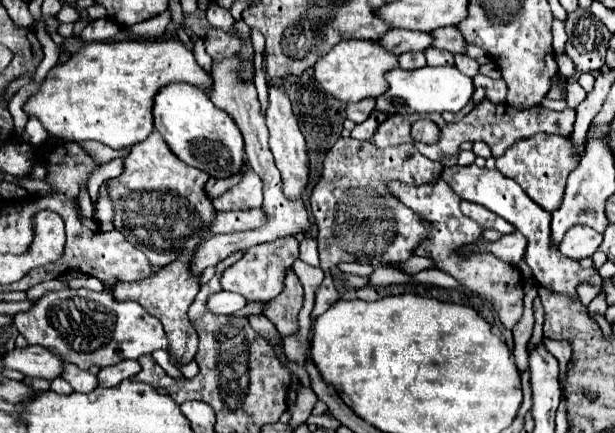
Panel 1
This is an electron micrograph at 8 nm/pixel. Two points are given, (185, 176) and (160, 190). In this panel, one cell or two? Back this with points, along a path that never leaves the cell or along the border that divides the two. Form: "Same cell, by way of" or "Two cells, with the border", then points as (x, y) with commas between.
Same cell, by way of (172, 181)

